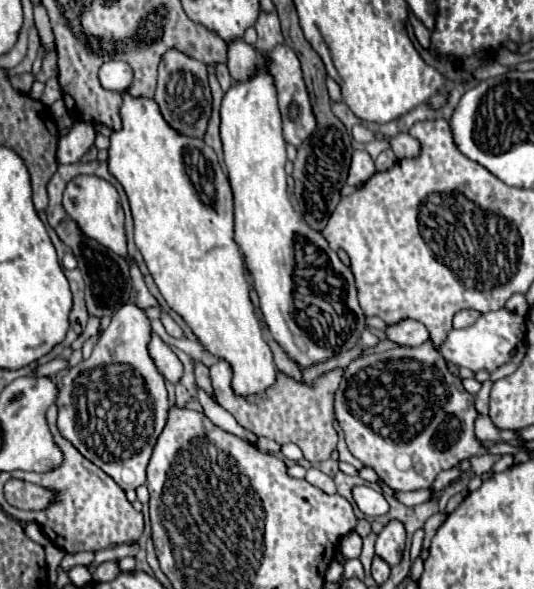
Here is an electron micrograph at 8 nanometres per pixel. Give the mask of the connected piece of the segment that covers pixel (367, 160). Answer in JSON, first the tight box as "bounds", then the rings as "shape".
{"bounds":[349,151,375,185],"shape":[[[355,151],[353,153],[353,161],[351,161],[351,169],[349,169],[349,185],[363,185],[365,181],[369,181],[375,175],[375,165],[373,159],[367,151]]]}

